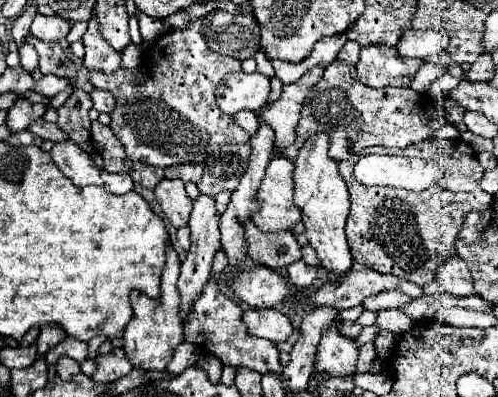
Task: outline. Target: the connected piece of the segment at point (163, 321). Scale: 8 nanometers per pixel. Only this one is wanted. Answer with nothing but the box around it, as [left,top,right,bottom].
[123,245,183,371]

